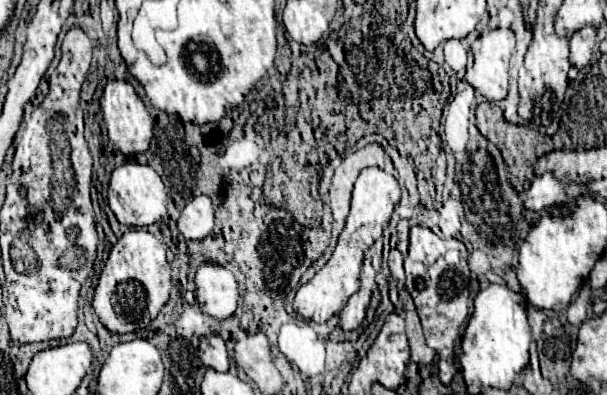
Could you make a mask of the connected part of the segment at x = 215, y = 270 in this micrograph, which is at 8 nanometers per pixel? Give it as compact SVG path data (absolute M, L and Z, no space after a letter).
M207 260L195 272L195 296L205 314L229 318L237 310L237 280L225 266Z

